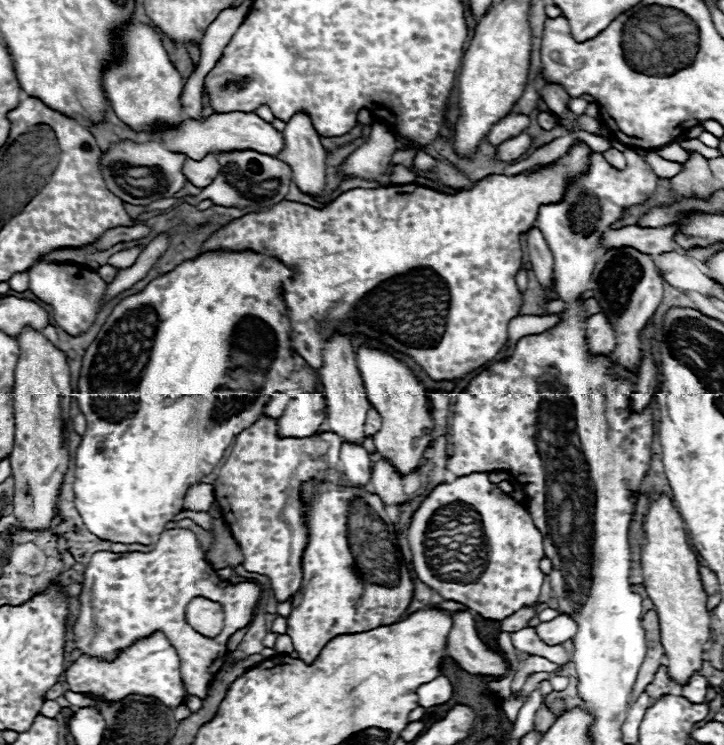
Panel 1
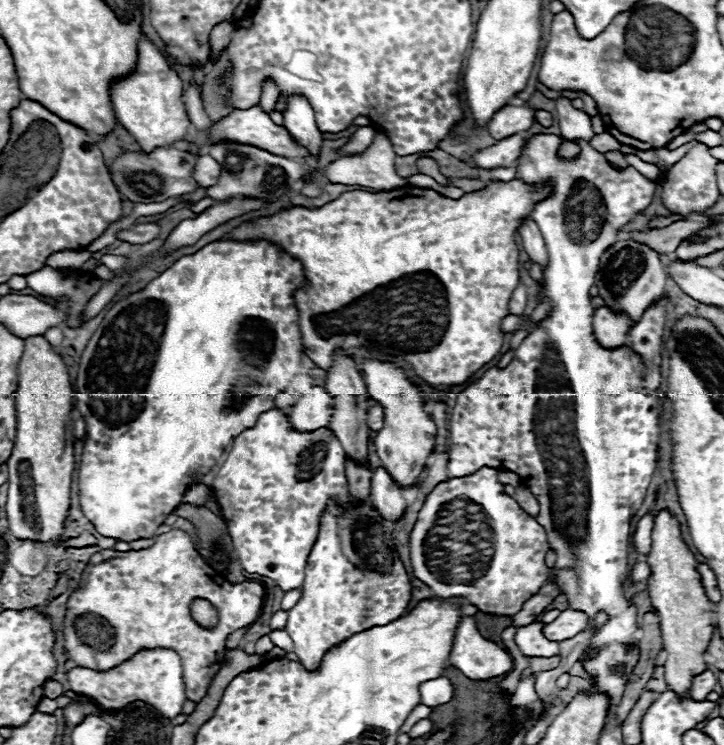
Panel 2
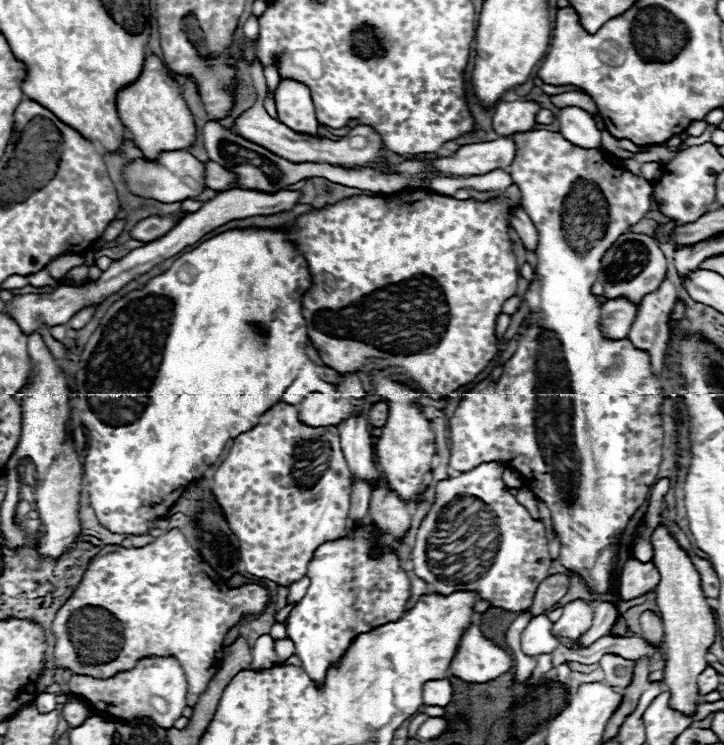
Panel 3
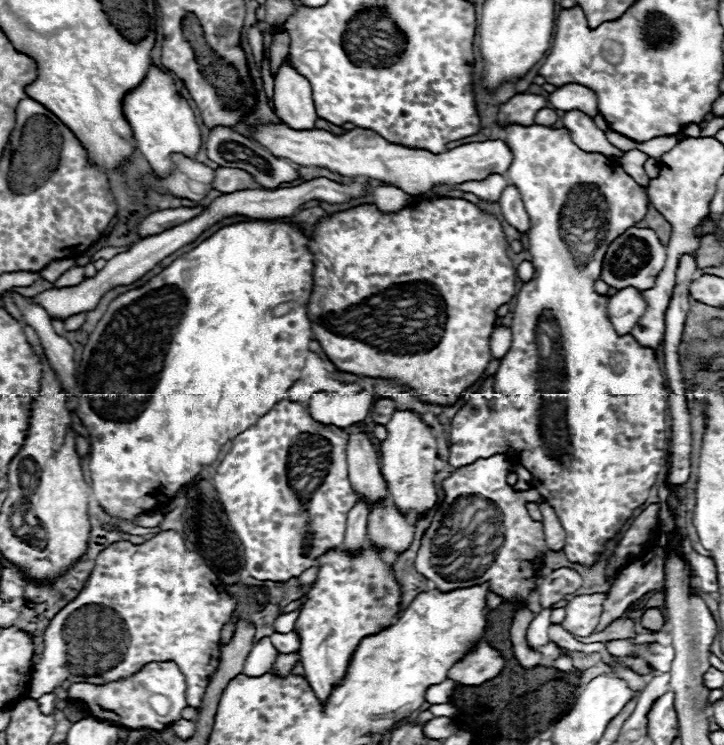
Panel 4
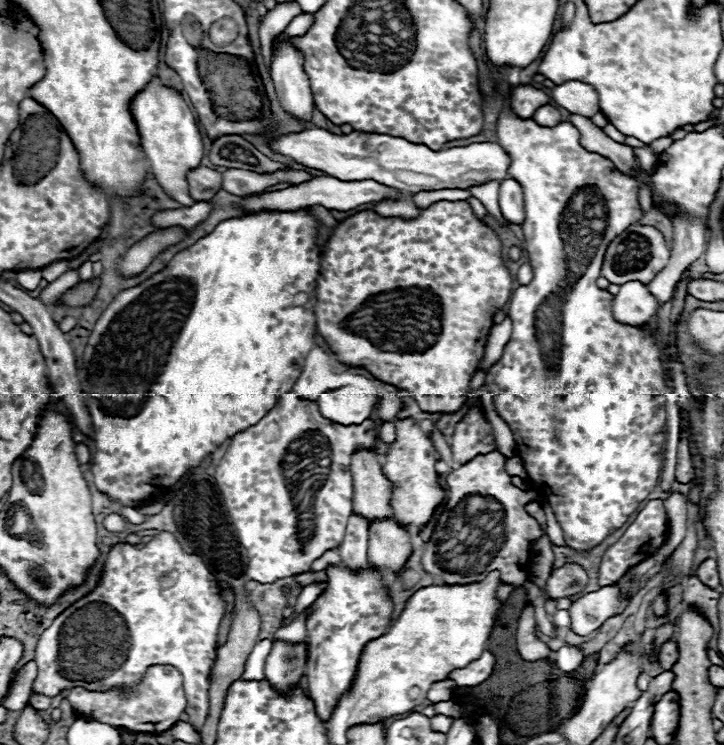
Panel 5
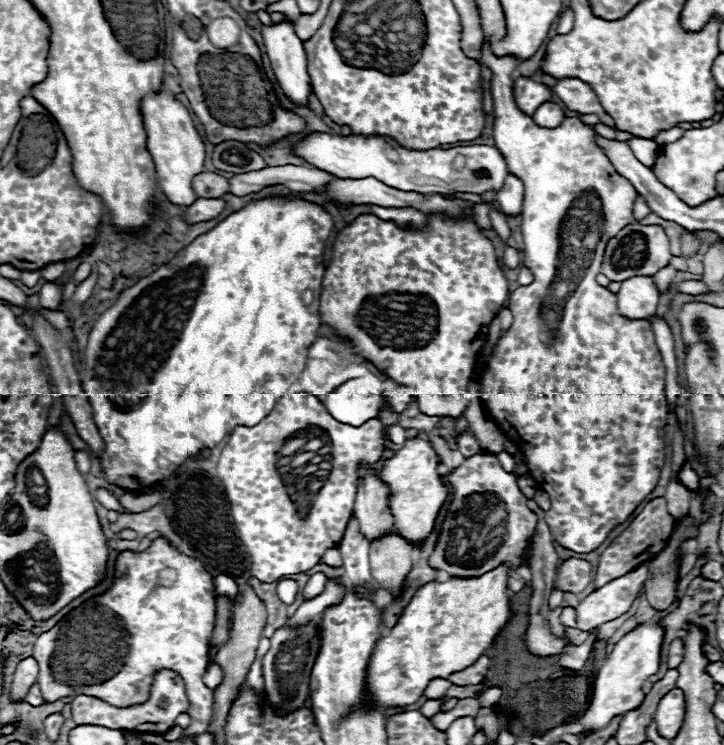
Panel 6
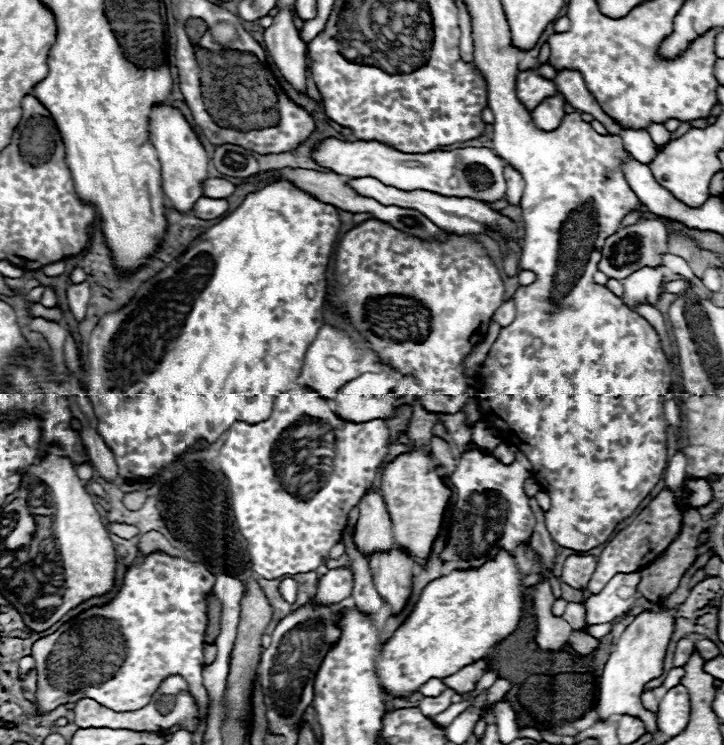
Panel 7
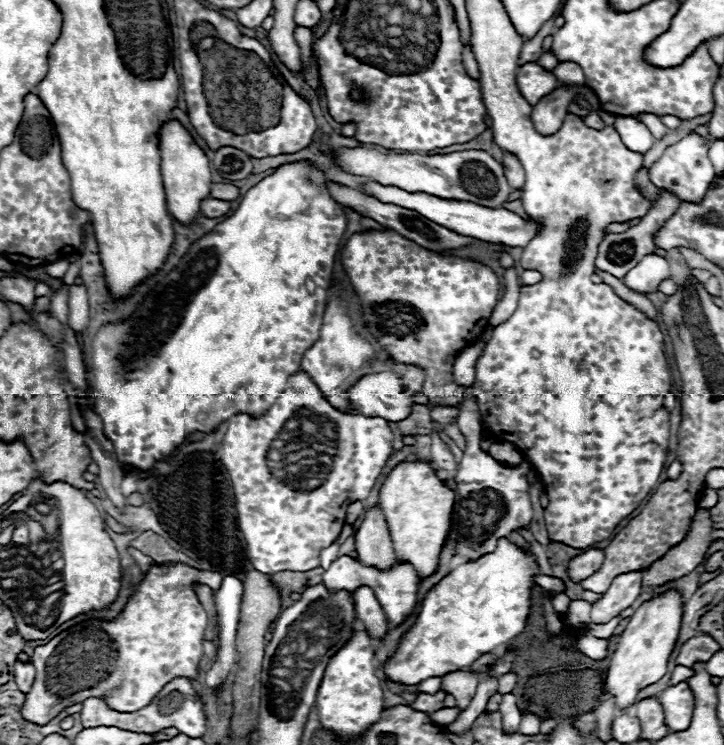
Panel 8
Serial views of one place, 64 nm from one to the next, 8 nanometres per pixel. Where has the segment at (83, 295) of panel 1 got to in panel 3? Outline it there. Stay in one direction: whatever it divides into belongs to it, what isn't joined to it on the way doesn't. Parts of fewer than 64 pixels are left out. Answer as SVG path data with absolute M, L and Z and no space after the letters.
M40 270L40 272L32 274L32 276L28 276L28 280L30 280L32 286L52 286L52 288L60 286L60 282L54 280L46 270Z

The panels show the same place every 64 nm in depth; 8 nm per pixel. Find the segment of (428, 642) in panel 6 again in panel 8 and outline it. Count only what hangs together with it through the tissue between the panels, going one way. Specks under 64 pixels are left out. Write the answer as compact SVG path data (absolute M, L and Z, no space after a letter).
M508 538L498 540L496 552L488 556L480 556L478 560L470 560L458 566L456 570L452 570L426 594L422 608L416 616L416 624L404 634L398 652L384 666L386 676L394 682L402 682L410 686L420 684L430 676L446 676L448 672L462 670L470 666L478 656L492 652L498 644L508 644L526 628L536 574L540 574L536 556L532 552L524 552Z

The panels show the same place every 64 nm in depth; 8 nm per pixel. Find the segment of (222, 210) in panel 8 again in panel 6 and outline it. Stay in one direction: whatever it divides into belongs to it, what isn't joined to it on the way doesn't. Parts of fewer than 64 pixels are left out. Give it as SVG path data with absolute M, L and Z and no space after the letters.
M198 198L192 206L186 208L186 220L190 224L212 220L226 208L226 202L222 198Z

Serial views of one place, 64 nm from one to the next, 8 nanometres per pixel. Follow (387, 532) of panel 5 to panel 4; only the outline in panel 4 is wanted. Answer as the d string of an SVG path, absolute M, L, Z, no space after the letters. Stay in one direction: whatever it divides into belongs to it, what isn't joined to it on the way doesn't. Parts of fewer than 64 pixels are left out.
M390 498L374 506L368 516L368 542L378 550L392 550L400 554L410 548L414 540L414 528L406 516L398 512Z

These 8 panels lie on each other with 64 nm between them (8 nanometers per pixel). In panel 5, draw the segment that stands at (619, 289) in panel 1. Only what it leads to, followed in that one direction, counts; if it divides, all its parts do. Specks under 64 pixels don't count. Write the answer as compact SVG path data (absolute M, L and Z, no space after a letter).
M632 224L628 226L620 236L608 244L608 250L604 254L604 264L602 264L602 276L612 282L612 284L624 284L630 280L640 280L648 284L664 264L670 260L670 248L662 236L660 230L652 226L642 226L642 224Z

